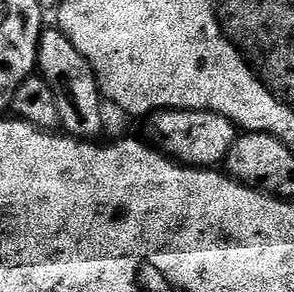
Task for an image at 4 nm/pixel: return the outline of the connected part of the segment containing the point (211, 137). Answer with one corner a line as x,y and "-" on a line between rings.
166,108
164,112
154,112
148,117
148,139
170,160
187,168
216,169
224,161
237,140
239,129
225,116
207,110
187,110
186,108

